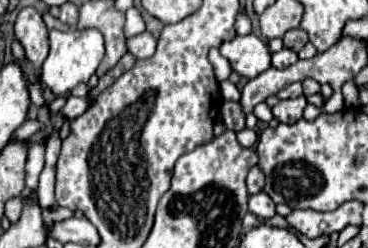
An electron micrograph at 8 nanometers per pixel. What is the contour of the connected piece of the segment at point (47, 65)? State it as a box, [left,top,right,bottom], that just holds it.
[42,29,104,97]

